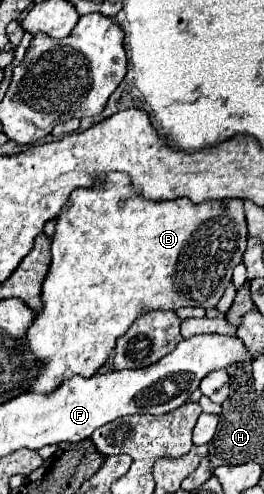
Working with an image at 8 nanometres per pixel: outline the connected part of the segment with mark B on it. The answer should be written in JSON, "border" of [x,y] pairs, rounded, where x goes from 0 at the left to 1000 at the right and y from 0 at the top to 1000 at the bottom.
{"border":[[[417,350],[402,370],[379,379],[348,379],[348,383],[288,383],[265,395],[265,415],[242,419],[227,427],[227,435],[212,439],[212,468],[205,480],[189,488],[189,512],[197,512],[197,528],[182,540],[182,553],[167,561],[159,573],[159,589],[152,589],[152,609],[159,609],[159,626],[136,634],[121,658],[98,670],[98,690],[106,690],[106,706],[121,719],[136,719],[136,731],[152,739],[152,759],[121,771],[121,779],[98,787],[98,796],[159,796],[159,800],[189,800],[197,791],[212,791],[212,783],[227,783],[220,775],[242,775],[250,767],[265,767],[273,759],[364,759],[379,751],[379,743],[409,731],[424,706],[439,702],[439,690],[455,678],[470,678],[470,670],[485,670],[485,662],[538,642],[561,630],[659,630],[674,621],[818,621],[818,613],[833,609],[856,577],[879,565],[879,545],[917,528],[917,512],[932,504],[932,484],[939,484],[939,468],[932,468],[932,443],[924,443],[924,419],[917,419],[917,403],[841,403],[841,407],[780,407],[780,411],[727,411],[720,403],[652,403],[652,407],[545,407],[530,403],[492,379],[485,379],[492,362],[485,354],[462,350]]]}

